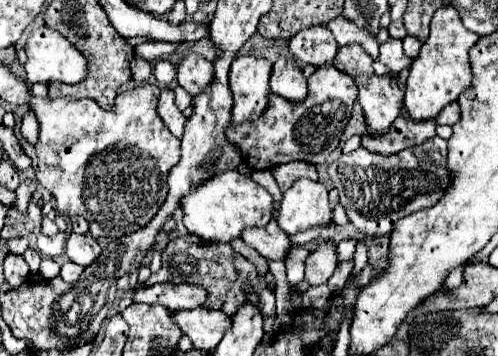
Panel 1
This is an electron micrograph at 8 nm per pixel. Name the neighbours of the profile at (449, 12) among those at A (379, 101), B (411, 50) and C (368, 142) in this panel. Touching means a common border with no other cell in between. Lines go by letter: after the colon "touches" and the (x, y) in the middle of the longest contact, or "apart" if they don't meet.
A: touches (404, 93)
B: touches (418, 52)
C: touches (421, 120)

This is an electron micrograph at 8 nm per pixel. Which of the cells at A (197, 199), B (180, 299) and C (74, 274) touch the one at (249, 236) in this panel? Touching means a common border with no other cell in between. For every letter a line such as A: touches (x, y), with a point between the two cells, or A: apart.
A: touches (255, 226)
B: apart
C: apart

